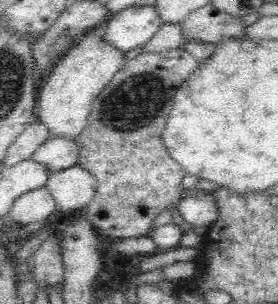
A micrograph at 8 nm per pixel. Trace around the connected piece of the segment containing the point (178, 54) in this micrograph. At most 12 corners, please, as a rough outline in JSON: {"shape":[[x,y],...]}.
{"shape":[[182,48],[141,52],[75,137],[96,176],[84,216],[103,235],[151,234],[185,173],[162,142]]}

